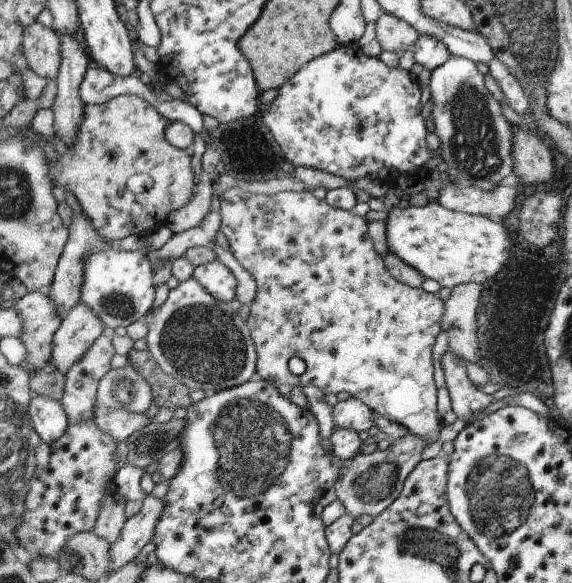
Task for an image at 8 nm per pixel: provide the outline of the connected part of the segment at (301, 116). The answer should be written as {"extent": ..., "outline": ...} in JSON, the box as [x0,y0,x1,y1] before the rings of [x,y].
{"extent":[260,44,434,183],"outline":[[[355,44],[338,45],[331,53],[323,54],[322,57],[315,58],[308,65],[304,65],[290,81],[278,89],[276,98],[272,100],[272,104],[268,108],[264,108],[262,104],[260,107],[264,124],[272,132],[272,136],[276,138],[284,158],[295,167],[315,168],[322,170],[322,172],[328,172],[328,174],[334,174],[334,176],[341,176],[350,181],[358,180],[358,178],[370,178],[374,182],[379,183],[383,183],[385,180],[386,182],[390,182],[390,180],[396,182],[398,176],[423,177],[429,174],[428,162],[432,160],[434,154],[428,150],[428,144],[426,143],[428,128],[426,127],[426,121],[422,117],[422,96],[418,84],[410,78],[410,73],[406,72],[406,70],[400,70],[398,66],[388,67],[379,57],[364,55]]]}

